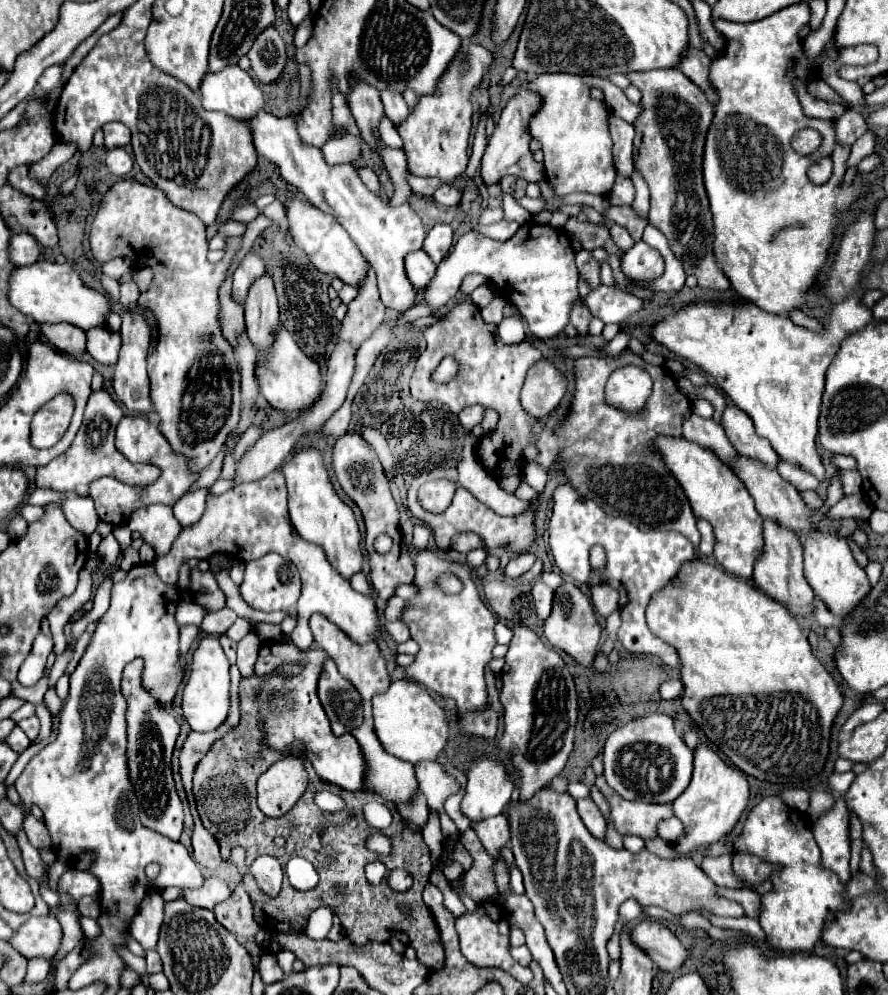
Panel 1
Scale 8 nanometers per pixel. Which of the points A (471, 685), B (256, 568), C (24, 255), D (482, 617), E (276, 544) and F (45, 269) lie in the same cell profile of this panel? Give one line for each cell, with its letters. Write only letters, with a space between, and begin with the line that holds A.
A D
B
C
E
F

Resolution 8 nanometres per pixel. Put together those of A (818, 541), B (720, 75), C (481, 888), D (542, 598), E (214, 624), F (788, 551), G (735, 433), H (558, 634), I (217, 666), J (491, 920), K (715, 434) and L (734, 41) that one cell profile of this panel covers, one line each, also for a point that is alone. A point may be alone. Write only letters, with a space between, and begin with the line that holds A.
A
B L
C
D
E
F
G
H
I
J
K

